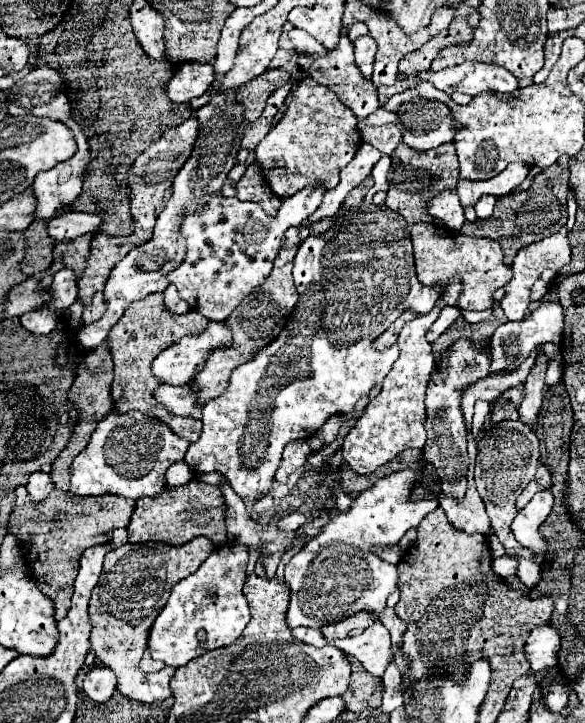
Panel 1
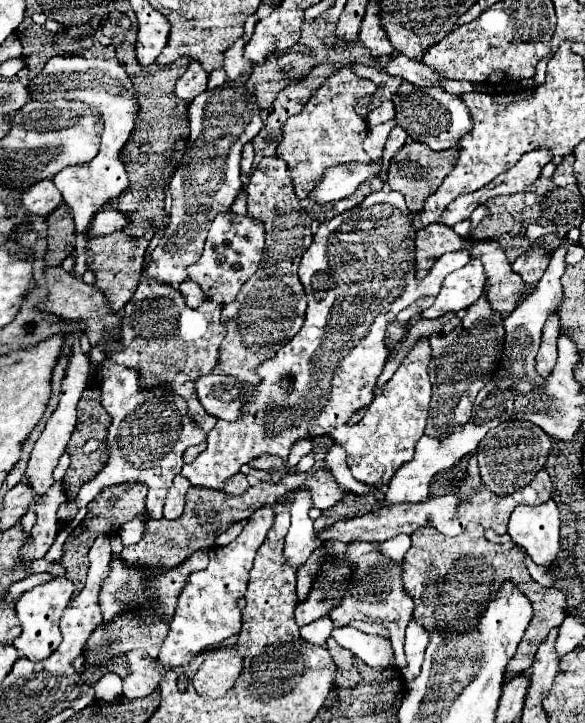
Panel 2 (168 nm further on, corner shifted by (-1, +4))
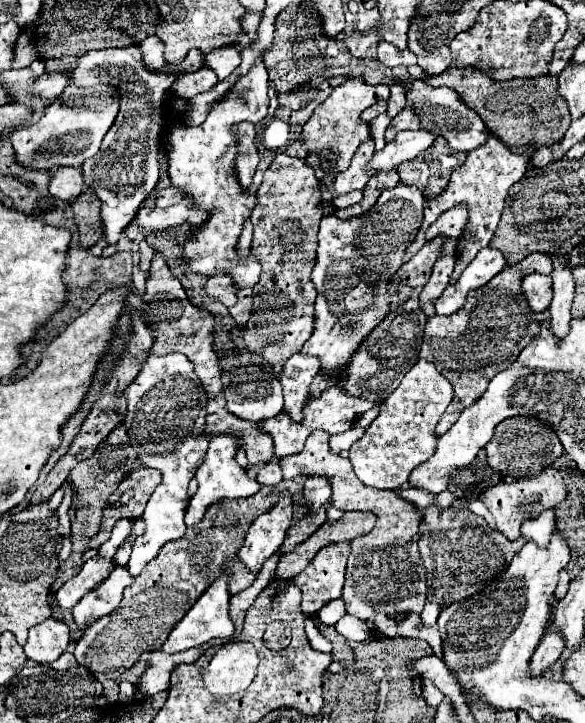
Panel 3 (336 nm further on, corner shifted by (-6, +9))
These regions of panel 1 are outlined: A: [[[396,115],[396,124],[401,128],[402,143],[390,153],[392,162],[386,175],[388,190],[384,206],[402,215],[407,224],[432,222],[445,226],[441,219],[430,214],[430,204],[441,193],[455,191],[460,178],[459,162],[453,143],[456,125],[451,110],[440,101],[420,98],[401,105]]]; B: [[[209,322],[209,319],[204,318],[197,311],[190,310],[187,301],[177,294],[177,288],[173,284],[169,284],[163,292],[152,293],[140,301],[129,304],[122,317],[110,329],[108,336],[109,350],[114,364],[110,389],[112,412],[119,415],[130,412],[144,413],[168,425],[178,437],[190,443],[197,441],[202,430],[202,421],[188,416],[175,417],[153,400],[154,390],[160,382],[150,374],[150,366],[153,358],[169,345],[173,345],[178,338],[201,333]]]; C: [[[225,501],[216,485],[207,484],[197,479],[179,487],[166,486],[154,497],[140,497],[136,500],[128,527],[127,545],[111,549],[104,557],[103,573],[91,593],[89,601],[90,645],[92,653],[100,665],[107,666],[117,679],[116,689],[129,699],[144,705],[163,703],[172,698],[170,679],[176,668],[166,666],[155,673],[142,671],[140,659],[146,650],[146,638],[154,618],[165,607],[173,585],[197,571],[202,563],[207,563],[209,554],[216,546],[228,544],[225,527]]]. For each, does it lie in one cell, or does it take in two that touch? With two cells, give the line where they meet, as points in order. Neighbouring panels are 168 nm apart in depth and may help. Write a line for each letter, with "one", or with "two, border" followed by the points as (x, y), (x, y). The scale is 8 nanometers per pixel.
A: two, border (402, 142), (416, 150), (427, 150), (435, 148), (443, 142), (452, 142)
B: two, border (162, 292), (163, 305), (174, 315), (182, 315), (190, 310)
C: two, border (128, 543), (155, 540), (170, 544), (180, 544), (195, 536), (202, 535), (215, 546)

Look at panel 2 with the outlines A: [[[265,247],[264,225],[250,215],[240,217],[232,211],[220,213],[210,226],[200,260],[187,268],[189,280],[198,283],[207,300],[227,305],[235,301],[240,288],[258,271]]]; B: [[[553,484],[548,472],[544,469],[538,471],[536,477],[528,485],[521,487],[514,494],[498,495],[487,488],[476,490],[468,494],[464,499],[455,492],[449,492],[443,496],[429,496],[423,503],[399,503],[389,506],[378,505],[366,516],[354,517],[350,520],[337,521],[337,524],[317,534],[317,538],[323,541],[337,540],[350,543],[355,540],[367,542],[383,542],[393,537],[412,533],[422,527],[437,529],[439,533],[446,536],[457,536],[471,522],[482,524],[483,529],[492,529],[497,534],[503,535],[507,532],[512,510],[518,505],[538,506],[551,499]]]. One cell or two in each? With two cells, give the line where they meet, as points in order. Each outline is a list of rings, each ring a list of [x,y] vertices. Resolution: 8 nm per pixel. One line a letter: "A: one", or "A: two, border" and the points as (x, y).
A: one
B: one

